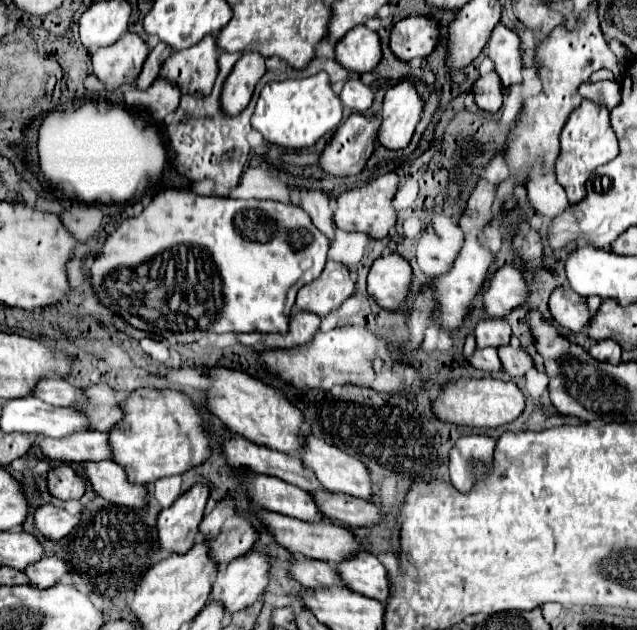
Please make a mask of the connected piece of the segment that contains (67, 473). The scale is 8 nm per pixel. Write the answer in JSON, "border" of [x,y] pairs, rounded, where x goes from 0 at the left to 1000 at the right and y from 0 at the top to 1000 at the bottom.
{"border":[[[96,737],[77,746],[74,775],[77,775],[77,784],[96,797],[124,794],[133,784],[133,762],[121,756],[111,740]]]}

